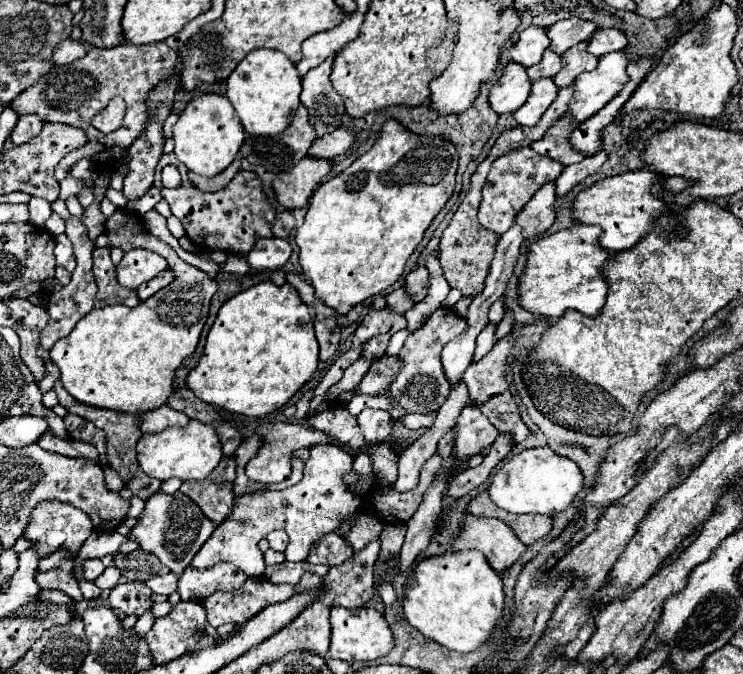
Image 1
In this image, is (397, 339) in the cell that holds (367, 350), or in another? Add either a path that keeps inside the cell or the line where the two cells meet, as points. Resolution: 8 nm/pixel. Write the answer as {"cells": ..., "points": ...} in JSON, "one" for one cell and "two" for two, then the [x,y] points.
{"cells":"two","points":[[386,354],[386,351],[388,350],[388,345],[390,344],[391,336]]}

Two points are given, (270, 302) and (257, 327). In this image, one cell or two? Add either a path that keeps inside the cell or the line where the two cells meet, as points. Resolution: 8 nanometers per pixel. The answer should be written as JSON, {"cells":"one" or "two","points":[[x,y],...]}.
{"cells":"one","points":[[266,320]]}

